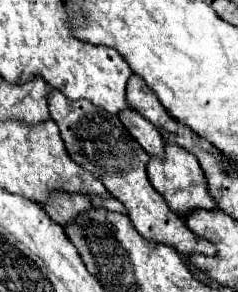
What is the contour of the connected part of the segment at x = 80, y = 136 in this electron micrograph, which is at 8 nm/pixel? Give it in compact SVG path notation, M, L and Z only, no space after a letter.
M49 89L49 113L61 131L61 137L65 141L71 159L75 159L85 171L93 173L107 187L107 191L125 205L133 227L145 239L171 245L179 253L203 253L203 255L215 253L215 247L203 237L191 233L185 221L177 213L173 213L165 203L165 199L153 189L153 185L149 185L145 173L149 155L121 125L117 115L111 115L105 109L95 107L91 101L85 99L69 101L59 89Z

